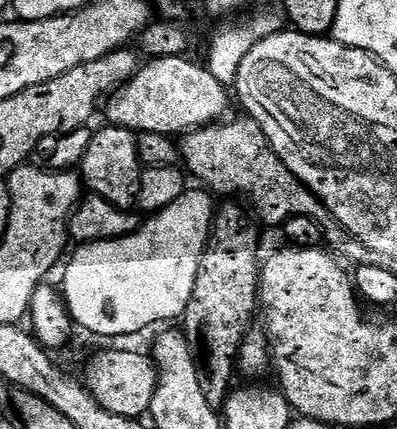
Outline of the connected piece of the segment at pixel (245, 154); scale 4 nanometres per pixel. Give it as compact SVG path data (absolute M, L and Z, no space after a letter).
M249 117L241 118L231 123L211 123L209 127L189 132L180 143L180 159L184 167L186 163L185 170L191 176L194 174L196 178L202 179L201 186L215 196L226 195L222 197L237 197L245 201L265 226L267 223L278 229L292 218L310 218L322 231L325 246L343 260L351 259L354 265L379 262L379 255L346 231L337 217L294 176L292 169L280 161L268 137L262 132L261 125Z

